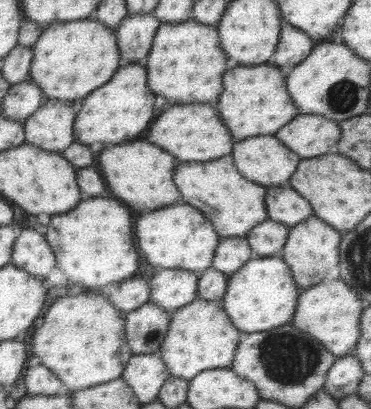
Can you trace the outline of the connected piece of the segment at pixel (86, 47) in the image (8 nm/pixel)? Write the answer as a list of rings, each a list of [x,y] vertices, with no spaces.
[[[95,19],[48,26],[32,46],[32,51],[29,81],[43,91],[45,100],[78,104],[93,90],[103,86],[120,67],[116,29]]]

